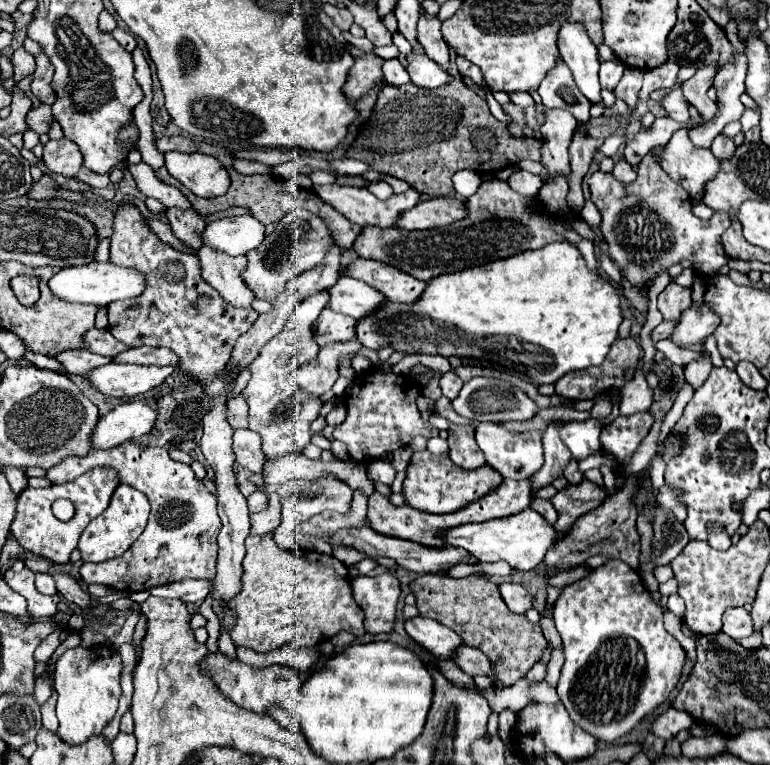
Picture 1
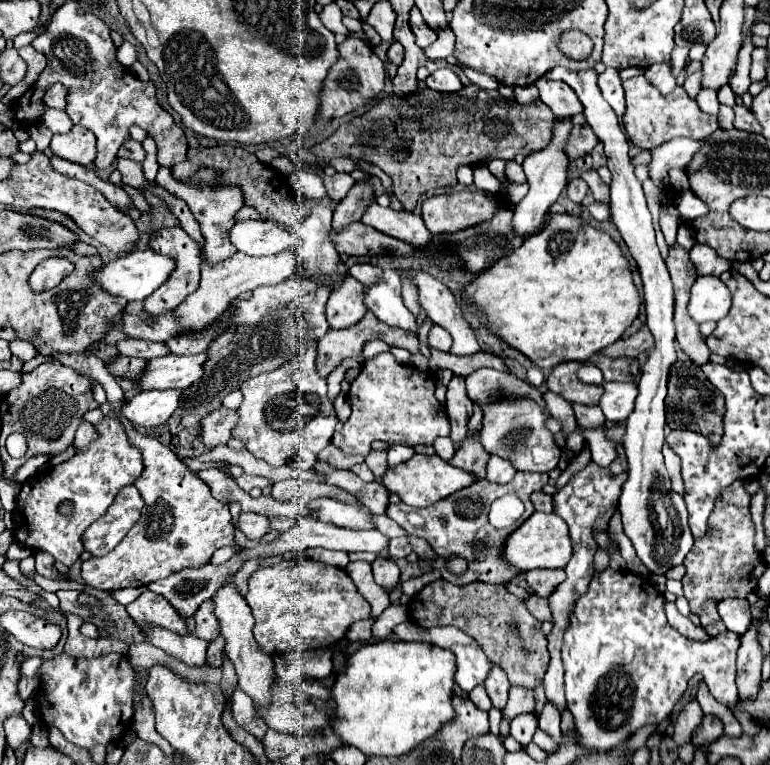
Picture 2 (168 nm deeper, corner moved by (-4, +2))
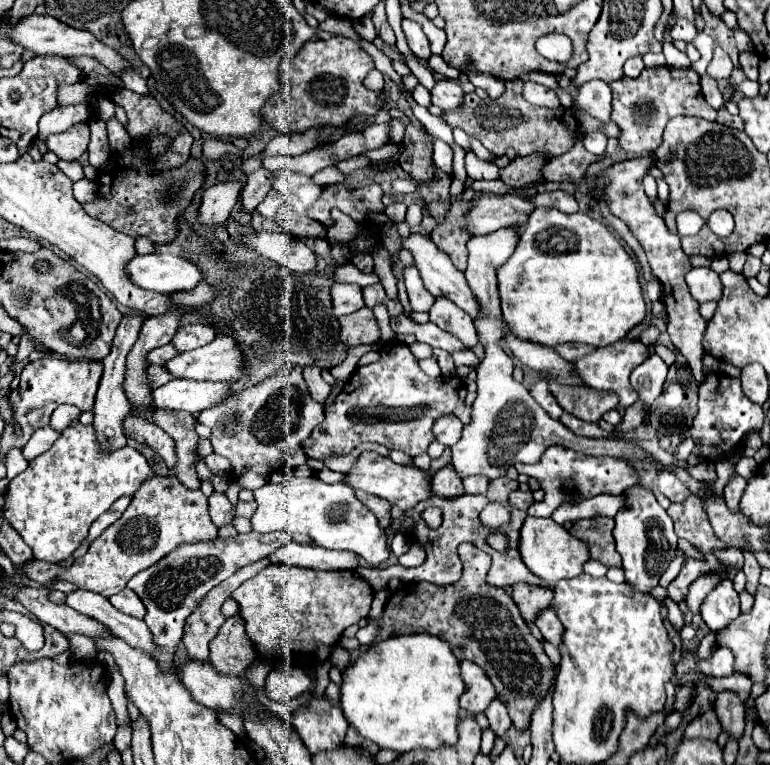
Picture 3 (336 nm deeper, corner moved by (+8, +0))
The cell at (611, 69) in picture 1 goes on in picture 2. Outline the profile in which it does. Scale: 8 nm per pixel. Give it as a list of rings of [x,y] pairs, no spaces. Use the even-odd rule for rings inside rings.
[[[606,68],[600,76],[598,76],[598,88],[604,96],[604,100],[612,106],[612,110],[616,112],[618,118],[622,118],[626,104],[624,104],[624,90],[622,90],[622,82],[620,76],[614,68]]]

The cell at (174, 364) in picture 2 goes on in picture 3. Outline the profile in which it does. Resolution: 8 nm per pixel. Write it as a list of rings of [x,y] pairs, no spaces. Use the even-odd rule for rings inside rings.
[[[214,338],[210,344],[184,352],[168,360],[166,370],[174,378],[186,380],[238,380],[244,374],[244,362],[232,338]]]

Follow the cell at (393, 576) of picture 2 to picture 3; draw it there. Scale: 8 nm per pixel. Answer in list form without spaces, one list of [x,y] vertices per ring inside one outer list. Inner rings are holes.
[[[292,476],[286,482],[272,484],[254,490],[258,510],[250,518],[252,528],[260,534],[284,530],[288,534],[306,534],[318,546],[332,548],[332,550],[354,550],[360,554],[372,568],[378,568],[388,558],[388,544],[386,532],[378,526],[376,516],[360,500],[356,500],[354,490],[348,488],[344,482],[326,484],[316,476],[310,478],[296,478]]]

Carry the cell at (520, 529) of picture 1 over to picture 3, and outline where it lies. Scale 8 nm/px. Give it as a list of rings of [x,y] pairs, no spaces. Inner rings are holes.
[[[528,516],[520,530],[520,544],[518,544],[522,562],[528,566],[532,574],[546,580],[548,584],[556,584],[562,578],[574,578],[582,574],[582,564],[590,558],[586,546],[576,540],[564,526],[556,524],[552,518],[534,518]]]

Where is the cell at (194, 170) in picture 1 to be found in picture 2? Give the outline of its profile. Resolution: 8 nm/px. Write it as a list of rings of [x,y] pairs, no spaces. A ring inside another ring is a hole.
[[[68,2],[56,10],[46,34],[36,36],[36,40],[32,40],[32,46],[46,56],[46,68],[32,84],[32,88],[14,102],[16,120],[22,128],[38,124],[46,108],[46,90],[52,84],[62,82],[70,90],[66,104],[70,120],[92,130],[98,138],[98,156],[94,160],[98,168],[108,168],[116,160],[118,148],[124,140],[130,138],[128,128],[132,124],[138,124],[156,140],[160,166],[172,168],[174,164],[186,160],[188,142],[184,130],[176,126],[170,112],[166,112],[156,102],[154,86],[150,82],[140,82],[132,72],[126,72],[118,64],[116,48],[110,40],[110,28],[102,20],[92,14],[84,14],[78,4]]]

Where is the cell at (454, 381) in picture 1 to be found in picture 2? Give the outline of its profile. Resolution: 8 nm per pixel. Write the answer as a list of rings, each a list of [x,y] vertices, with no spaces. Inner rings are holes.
[[[454,376],[448,382],[446,392],[446,412],[450,420],[450,438],[454,442],[464,442],[468,438],[468,420],[472,416],[472,400],[466,394],[464,376]]]

